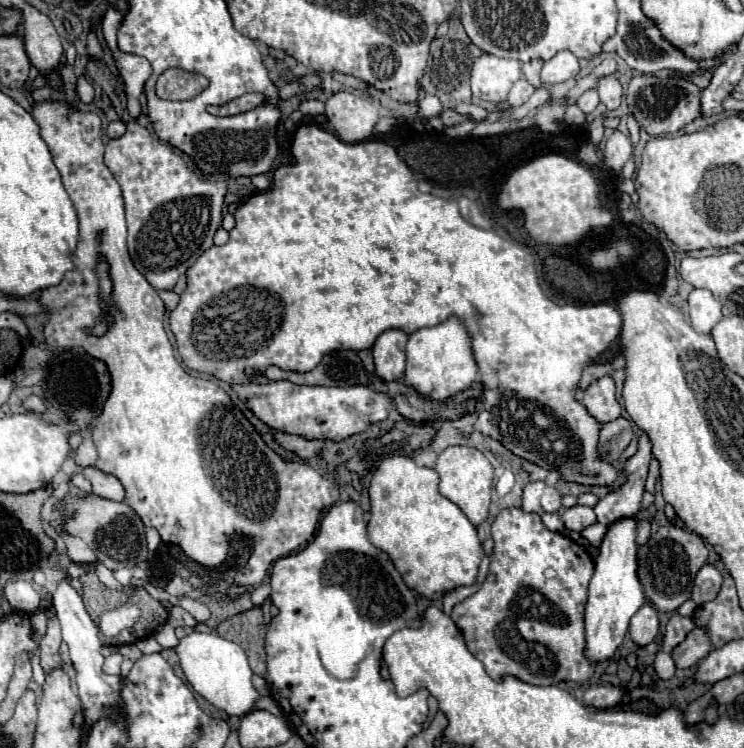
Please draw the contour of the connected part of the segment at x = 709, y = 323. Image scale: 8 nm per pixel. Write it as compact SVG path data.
M692 289L692 293L688 295L688 307L692 327L698 333L710 333L722 317L720 301L714 301L714 295L706 289Z

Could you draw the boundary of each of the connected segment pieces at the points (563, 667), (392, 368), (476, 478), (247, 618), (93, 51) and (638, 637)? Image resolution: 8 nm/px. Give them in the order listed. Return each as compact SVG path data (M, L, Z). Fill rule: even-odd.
M510 507L510 509L504 509L492 523L492 541L494 541L494 549L490 551L490 569L488 569L488 577L486 581L482 583L482 587L470 595L468 599L464 599L462 603L458 603L452 611L452 621L456 623L456 627L460 629L470 653L482 661L484 669L488 671L488 675L496 681L500 681L504 675L514 675L530 685L558 685L562 681L586 681L592 677L596 665L584 655L586 651L586 635L584 635L584 607L586 607L586 601L588 601L588 583L592 579L592 573L594 573L594 561L590 557L590 553L580 547L578 543L574 543L572 539L560 535L560 533L552 533L544 527L540 515L534 515L534 513L524 513L522 509L516 509L516 507Z
M388 329L376 339L372 347L374 365L376 365L376 373L384 381L396 381L404 375L406 343L408 343L408 335L400 329Z
M448 447L438 455L434 469L440 475L440 493L452 503L456 503L474 527L482 525L488 517L494 479L494 469L490 461L484 457L484 453L480 453L474 447Z
M252 607L246 613L240 613L222 621L216 627L216 631L224 639L230 639L232 635L232 639L246 651L254 673L262 675L262 671L266 669L266 653L264 653L266 625L264 625L260 607Z
M90 31L88 33L88 41L86 41L86 53L90 59L100 59L104 55L104 49L100 45L100 41L96 39L96 35Z
M644 605L630 621L630 637L640 647L646 647L648 643L652 643L658 631L660 631L658 613L650 605Z

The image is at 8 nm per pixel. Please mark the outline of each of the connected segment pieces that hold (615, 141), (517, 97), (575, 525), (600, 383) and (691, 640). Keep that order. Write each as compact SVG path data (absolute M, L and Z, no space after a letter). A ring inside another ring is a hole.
M614 131L608 141L606 141L606 149L604 149L604 167L606 169L612 169L612 171L620 171L622 165L630 159L632 155L632 145L630 145L630 139L628 135L624 135L622 131Z
M520 79L514 87L512 87L512 91L508 93L508 103L510 105L514 105L514 107L520 107L520 105L524 105L528 99L530 99L530 95L534 93L534 87L526 81L526 79Z
M574 505L570 509L564 509L560 517L562 517L566 529L570 529L570 531L582 531L582 529L596 523L594 509L592 507L582 507L582 505Z
M604 375L598 381L594 381L582 397L582 405L588 409L588 413L592 417L596 417L596 421L600 423L610 423L614 419L620 417L622 409L616 401L616 387L612 377Z
M696 627L694 631L688 633L688 637L672 651L676 667L692 667L700 659L704 659L712 651L712 641L708 637L706 629Z

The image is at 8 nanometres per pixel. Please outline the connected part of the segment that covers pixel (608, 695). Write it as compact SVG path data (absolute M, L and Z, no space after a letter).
M590 687L584 693L584 705L592 705L596 709L612 709L622 699L620 687Z

